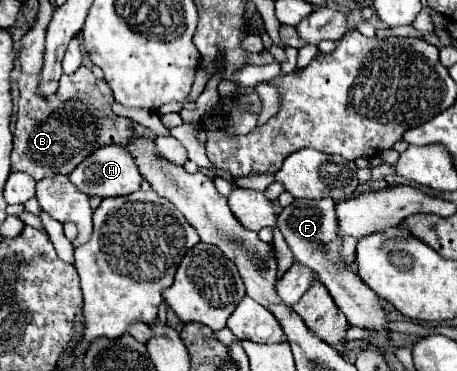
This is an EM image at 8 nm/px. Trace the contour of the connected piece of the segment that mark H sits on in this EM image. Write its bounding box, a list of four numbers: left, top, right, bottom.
[70,146,142,198]

